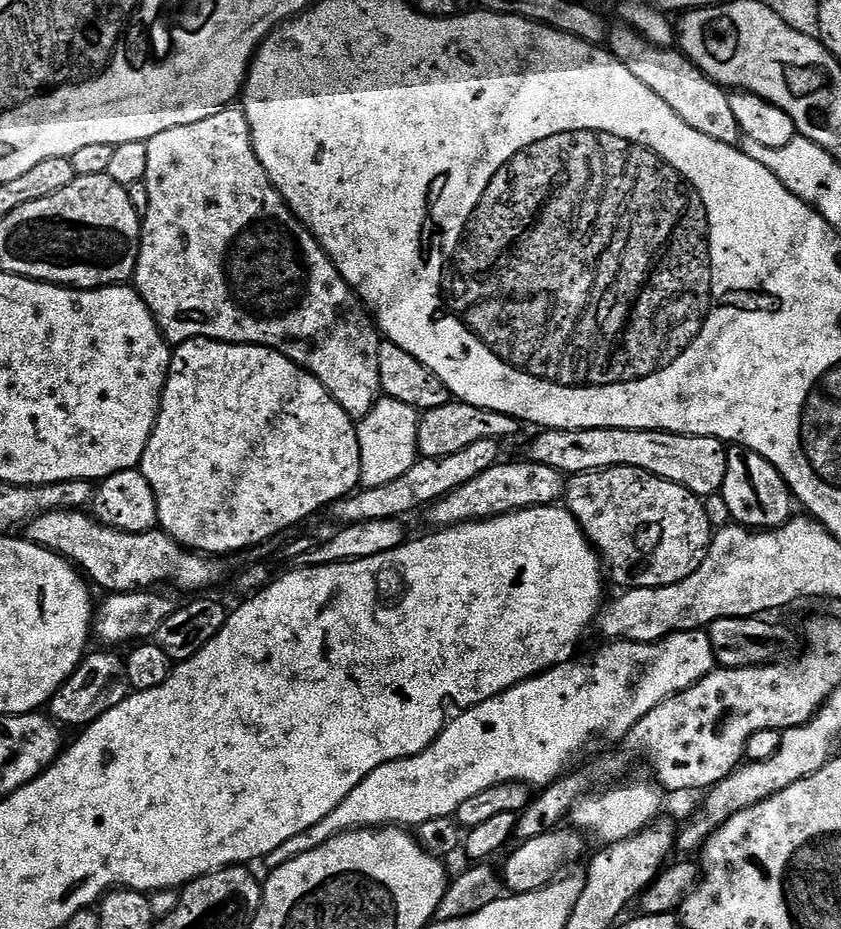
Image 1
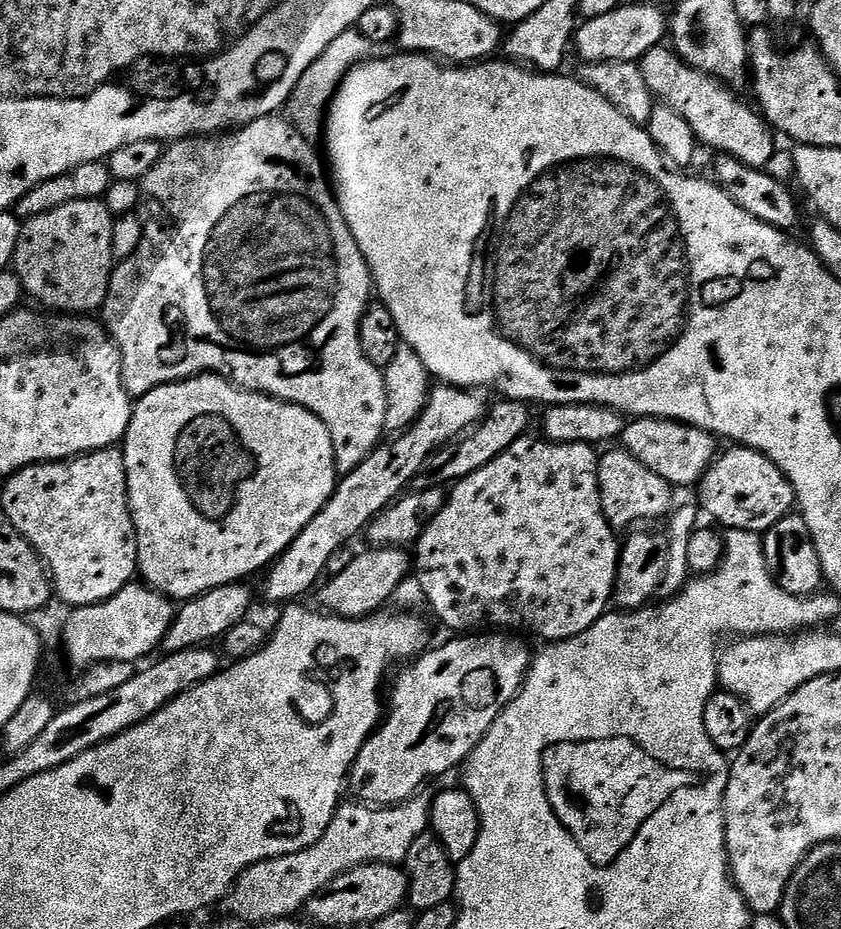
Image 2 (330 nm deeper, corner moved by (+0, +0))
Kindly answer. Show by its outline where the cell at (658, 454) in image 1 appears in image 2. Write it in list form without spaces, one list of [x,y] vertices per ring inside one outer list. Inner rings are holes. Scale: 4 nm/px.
[[[732,446],[729,449],[717,455],[700,479],[699,507],[705,513],[708,511],[721,524],[721,529],[733,532],[763,534],[782,522],[782,518],[793,515],[797,507],[796,491],[778,465],[752,448]]]

